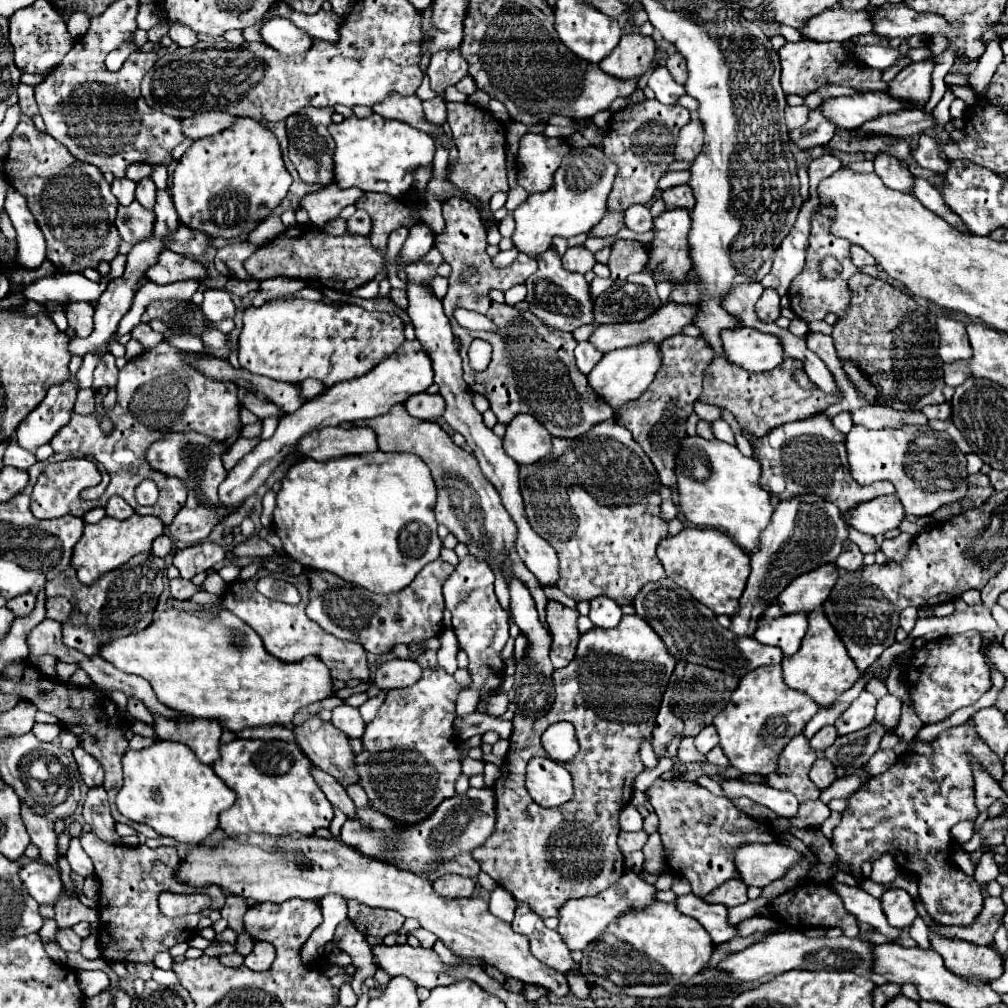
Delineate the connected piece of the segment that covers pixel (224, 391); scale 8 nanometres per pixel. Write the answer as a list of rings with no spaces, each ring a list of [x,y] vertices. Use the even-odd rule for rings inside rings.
[[[164,338],[158,346],[130,360],[120,370],[116,384],[118,402],[110,412],[106,412],[101,401],[109,390],[104,386],[96,392],[96,412],[86,416],[72,412],[70,422],[50,440],[50,446],[54,452],[82,452],[96,458],[96,462],[106,468],[110,474],[110,484],[104,496],[92,502],[92,508],[104,506],[112,496],[122,496],[136,514],[154,514],[164,522],[164,526],[168,526],[186,502],[186,484],[176,476],[162,476],[162,472],[154,472],[154,468],[146,464],[146,448],[170,432],[200,432],[212,440],[228,440],[242,428],[236,386],[202,376],[198,368],[190,368],[190,364],[186,364],[182,350],[174,348],[168,338]],[[102,418],[110,418],[114,422],[110,434],[100,428]],[[146,478],[154,480],[160,490],[160,498],[154,506],[140,506],[134,498],[136,486]]]

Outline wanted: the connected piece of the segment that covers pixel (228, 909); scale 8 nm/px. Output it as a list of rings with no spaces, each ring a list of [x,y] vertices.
[[[228,894],[226,904],[220,910],[220,914],[222,914],[224,920],[228,920],[228,926],[236,934],[242,934],[242,932],[246,932],[246,928],[244,928],[244,914],[246,914],[246,910],[248,910],[248,904],[246,904],[246,900],[242,896]]]

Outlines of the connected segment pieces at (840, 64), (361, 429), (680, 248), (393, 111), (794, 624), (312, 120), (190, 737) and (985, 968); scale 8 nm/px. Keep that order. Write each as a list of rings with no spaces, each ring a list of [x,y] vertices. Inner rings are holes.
[[[788,42],[778,50],[778,54],[782,64],[782,88],[786,94],[806,96],[824,84],[854,86],[862,92],[888,90],[888,84],[882,80],[882,72],[868,68],[866,64],[860,64],[858,58],[850,50],[844,50],[840,42]]]
[[[340,426],[324,428],[320,432],[306,434],[296,446],[296,452],[300,456],[310,456],[320,462],[376,450],[378,450],[378,436],[368,426],[356,426],[350,430],[344,430]]]
[[[666,210],[658,218],[654,218],[654,228],[656,228],[656,236],[652,240],[652,256],[650,256],[648,268],[660,280],[684,282],[686,272],[692,268],[690,248],[688,248],[688,234],[692,228],[692,212],[690,210]]]
[[[388,96],[384,102],[372,106],[372,110],[384,118],[394,118],[400,122],[406,122],[426,134],[430,134],[440,146],[444,146],[446,150],[452,150],[452,138],[444,132],[442,126],[432,124],[426,120],[424,112],[422,112],[422,100],[418,96]]]
[[[774,600],[762,614],[762,622],[758,622],[758,628],[754,630],[752,638],[758,640],[760,644],[780,646],[784,656],[792,656],[800,648],[806,628],[808,628],[806,612],[782,616],[778,600]]]
[[[302,108],[294,116],[286,120],[288,126],[288,140],[290,140],[290,162],[296,166],[300,180],[306,184],[316,186],[330,186],[334,184],[334,140],[328,132],[330,116],[334,108]]]
[[[154,716],[154,730],[162,740],[184,742],[194,748],[196,756],[204,764],[212,764],[220,758],[220,720],[202,720],[192,716],[180,716],[178,720],[166,720],[164,716]]]
[[[928,928],[930,946],[944,958],[946,968],[958,976],[978,976],[990,982],[1002,974],[1002,958],[990,946],[978,946],[960,938],[948,938]]]

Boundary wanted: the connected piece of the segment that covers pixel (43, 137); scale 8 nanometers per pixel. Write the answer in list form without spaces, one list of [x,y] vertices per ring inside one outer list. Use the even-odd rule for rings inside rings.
[[[22,116],[18,128],[12,132],[10,152],[4,158],[4,176],[28,200],[28,208],[46,238],[46,246],[48,246],[46,258],[52,264],[56,264],[58,274],[70,274],[70,272],[82,274],[86,268],[96,270],[100,262],[110,262],[118,254],[120,234],[114,224],[118,200],[110,192],[110,184],[104,180],[98,168],[94,168],[92,164],[82,164],[82,160],[74,158],[52,136],[38,132],[34,128],[32,118],[28,116]]]

